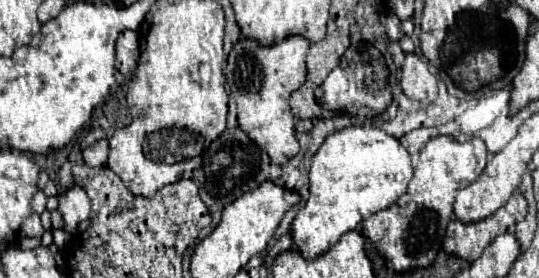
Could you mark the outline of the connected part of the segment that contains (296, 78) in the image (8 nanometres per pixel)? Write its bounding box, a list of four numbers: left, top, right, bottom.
[227,37,309,165]

